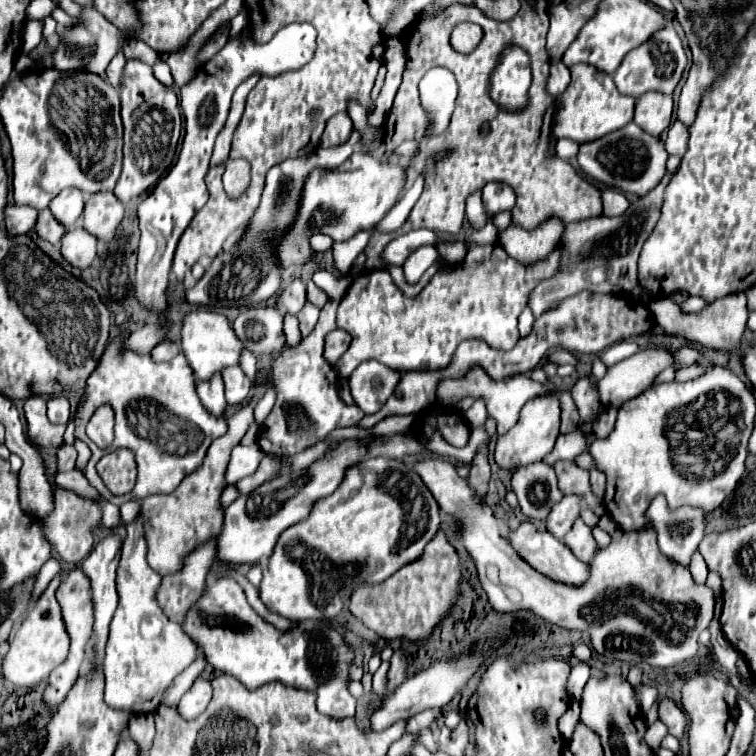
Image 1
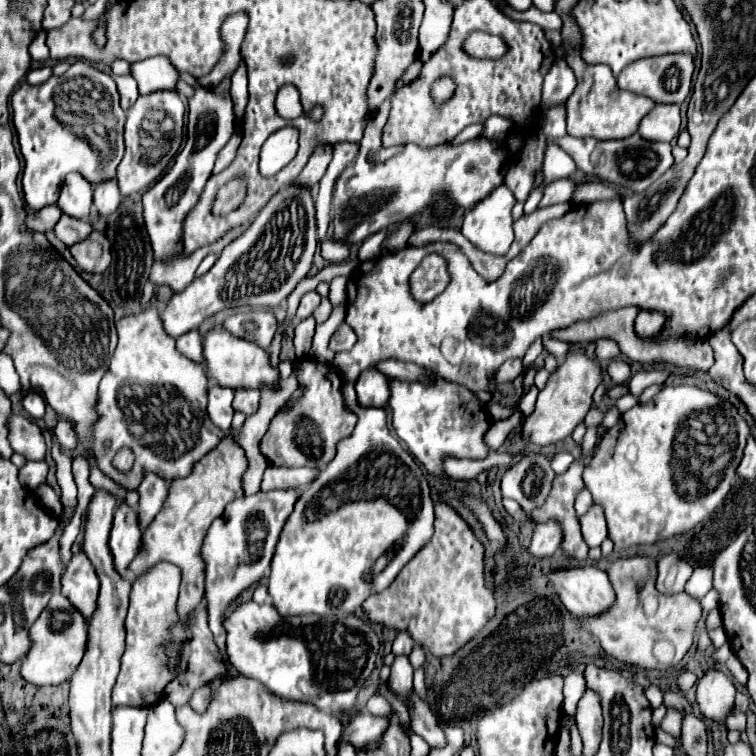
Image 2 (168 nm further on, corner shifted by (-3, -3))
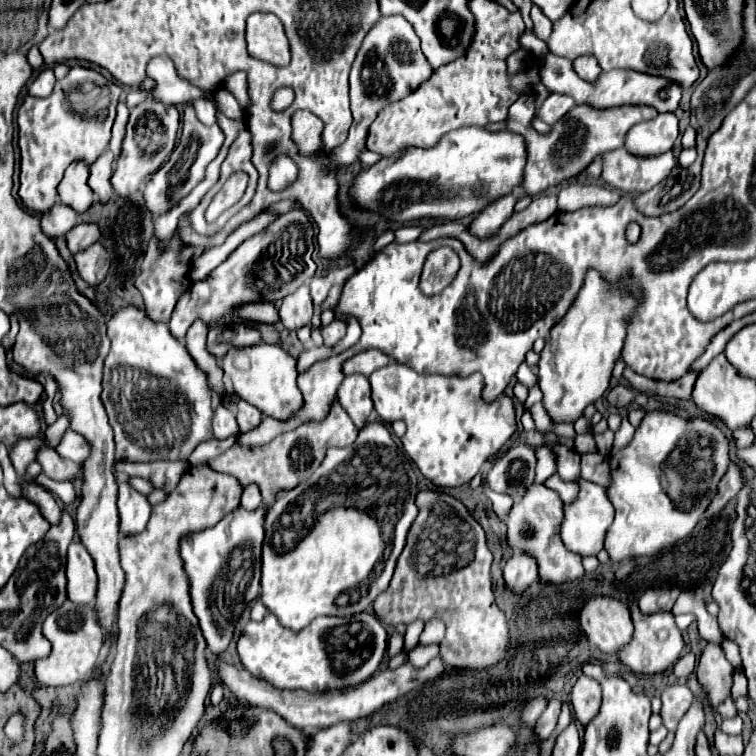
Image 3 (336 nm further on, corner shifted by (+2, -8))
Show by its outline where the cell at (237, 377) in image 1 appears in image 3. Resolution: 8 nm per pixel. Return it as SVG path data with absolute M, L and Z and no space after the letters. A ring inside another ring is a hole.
M241 399L237 403L237 423L241 431L251 431L261 423L261 411Z

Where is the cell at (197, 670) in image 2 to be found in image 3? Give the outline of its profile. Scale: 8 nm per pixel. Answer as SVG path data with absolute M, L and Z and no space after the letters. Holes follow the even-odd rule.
M207 651L207 663L209 663L211 671L219 675L221 683L229 689L231 695L235 695L237 699L243 699L245 703L249 703L253 707L273 709L283 719L287 719L293 727L299 727L301 731L307 731L307 733L315 733L315 731L319 731L319 727L331 727L331 725L341 723L341 721L349 721L351 723L351 721L357 721L357 719L365 719L365 717L373 715L375 711L379 711L389 701L399 699L403 693L418 687L419 683L436 679L441 671L445 671L443 661L439 657L435 657L423 669L415 669L411 663L403 663L395 671L385 669L381 673L375 673L365 683L361 683L357 687L351 687L351 689L345 689L345 691L307 693L307 691L281 691L281 689L275 689L269 683L265 683L263 679L255 679L253 675L249 675L243 667L229 665L221 657L217 657L217 655L213 655L209 651Z

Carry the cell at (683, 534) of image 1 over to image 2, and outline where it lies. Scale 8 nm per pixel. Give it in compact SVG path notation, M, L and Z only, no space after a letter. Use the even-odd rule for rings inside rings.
M668 554L658 560L656 574L656 590L660 594L678 594L684 592L684 584L692 576L692 566L678 558L676 554Z

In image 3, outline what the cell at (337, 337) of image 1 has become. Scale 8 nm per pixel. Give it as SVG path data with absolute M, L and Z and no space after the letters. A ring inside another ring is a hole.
M335 319L327 327L323 327L321 333L323 333L323 345L333 347L333 345L337 345L345 337L345 323L339 321L339 319Z

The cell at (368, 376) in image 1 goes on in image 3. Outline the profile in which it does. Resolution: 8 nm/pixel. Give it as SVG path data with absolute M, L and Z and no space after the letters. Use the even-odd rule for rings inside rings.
M349 375L347 379L343 379L337 397L343 409L353 419L355 427L361 429L369 421L371 411L373 411L369 379L365 375Z

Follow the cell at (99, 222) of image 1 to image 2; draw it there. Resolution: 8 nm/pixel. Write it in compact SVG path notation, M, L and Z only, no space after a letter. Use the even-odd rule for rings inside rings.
M102 180L94 186L94 204L100 216L112 214L120 204L120 190L116 180Z

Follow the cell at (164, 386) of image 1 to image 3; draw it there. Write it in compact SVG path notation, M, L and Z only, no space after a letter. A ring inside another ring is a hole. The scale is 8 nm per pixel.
M123 307L113 313L107 323L111 351L103 369L101 401L107 409L109 423L115 431L117 461L155 461L155 459L189 459L193 449L211 435L211 389L205 373L195 365L185 349L185 343L171 337L165 323L155 323L143 309Z

